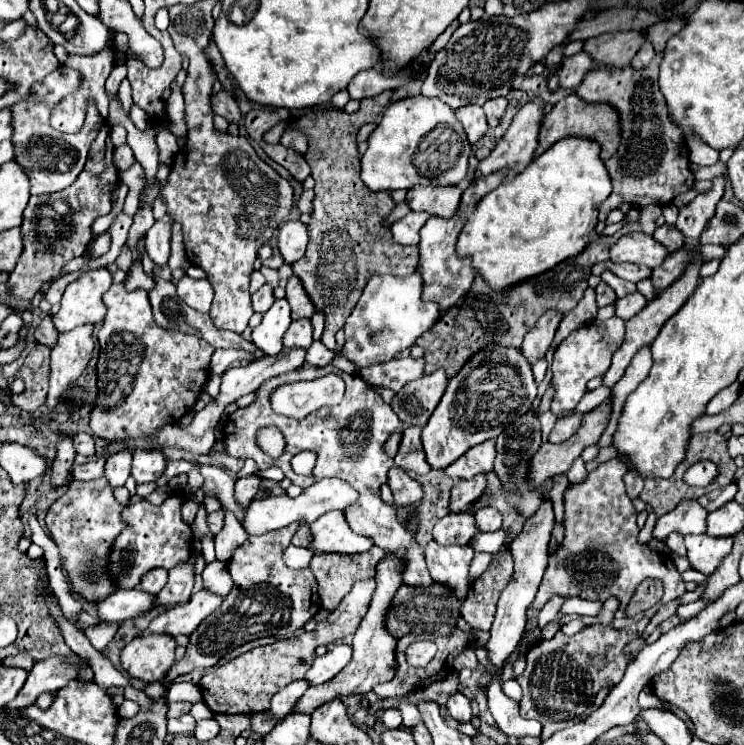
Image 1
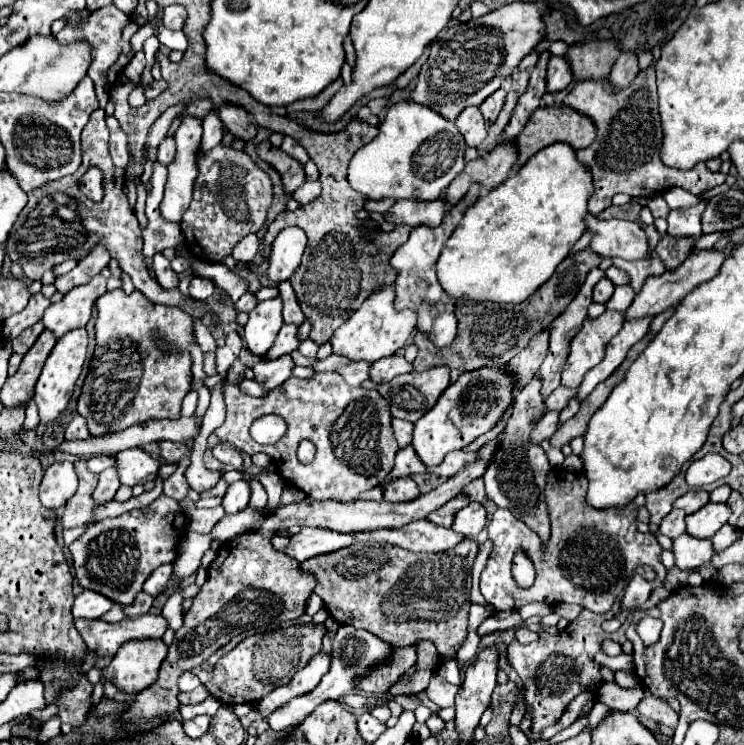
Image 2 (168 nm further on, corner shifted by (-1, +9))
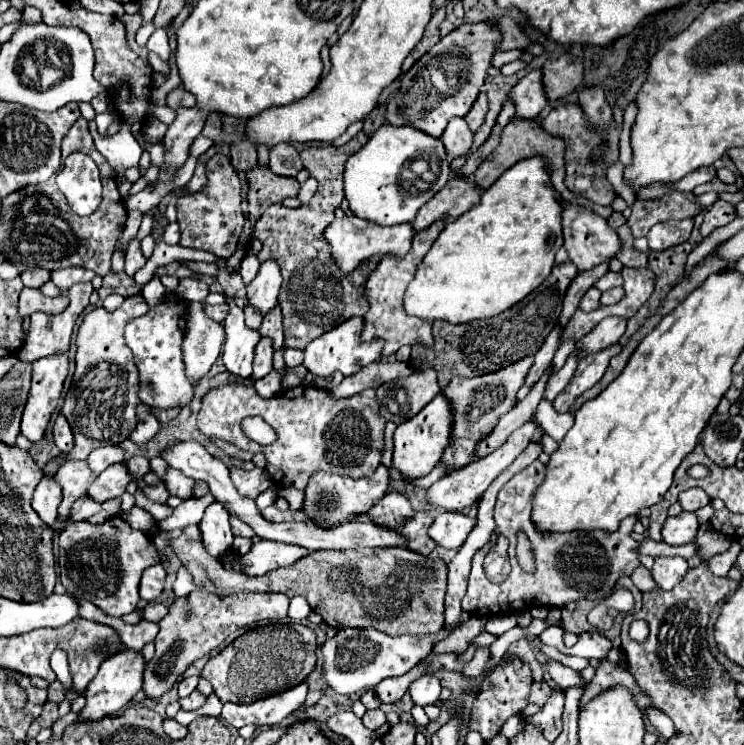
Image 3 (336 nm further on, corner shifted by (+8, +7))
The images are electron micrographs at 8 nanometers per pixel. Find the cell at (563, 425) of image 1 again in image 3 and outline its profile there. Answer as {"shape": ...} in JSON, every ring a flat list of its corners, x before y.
{"shape":[[527,422,527,424,523,424,519,430,515,430,499,450,491,452,491,454,485,456,483,460,477,460,477,462,473,462,473,464,469,464,469,466,465,466,465,468,461,468,461,470,457,470,457,472,445,474,445,476,443,476,441,480,437,480,431,488,427,488,427,492,425,492,427,502,429,502,431,506,435,506,435,508,443,508,445,512,457,512,457,510,463,510,463,508,471,506,473,502,477,502,477,500,483,496,483,492,487,490,487,486,527,448,533,432,535,432,535,424,533,424,533,422]]}

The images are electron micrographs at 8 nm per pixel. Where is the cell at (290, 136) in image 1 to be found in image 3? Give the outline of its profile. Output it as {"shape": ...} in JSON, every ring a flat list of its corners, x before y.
{"shape":[[277,144,271,150,269,168,279,176,297,176,297,172,303,170,303,164,299,152,291,144]]}

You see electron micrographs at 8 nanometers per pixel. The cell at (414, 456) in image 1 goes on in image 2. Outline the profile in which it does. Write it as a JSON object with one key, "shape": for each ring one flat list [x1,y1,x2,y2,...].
{"shape":[[412,444,406,446,406,448,400,448,396,452,396,464,392,468,392,472,386,476,386,480,380,482,380,486,388,484,390,480,394,478,402,478,402,476,412,476,412,474,418,474,418,472,426,472,426,466,418,460]]}

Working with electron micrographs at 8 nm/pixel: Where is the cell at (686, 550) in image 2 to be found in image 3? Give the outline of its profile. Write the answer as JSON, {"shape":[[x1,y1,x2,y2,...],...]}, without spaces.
{"shape":[[673,556,673,558,655,558,655,564,651,568,651,576,657,582,661,590,671,590,675,584,687,574,687,560]]}

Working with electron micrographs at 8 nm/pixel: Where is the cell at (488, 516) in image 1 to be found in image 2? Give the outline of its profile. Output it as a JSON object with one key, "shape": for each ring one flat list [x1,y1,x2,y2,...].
{"shape":[[472,502,456,512,452,530,460,532,464,538,476,538,486,526,486,508,480,502]]}

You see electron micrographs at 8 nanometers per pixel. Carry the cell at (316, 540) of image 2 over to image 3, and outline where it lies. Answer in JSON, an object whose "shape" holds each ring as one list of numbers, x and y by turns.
{"shape":[[261,540,261,542,255,542,245,556,239,558,239,564,245,576,263,576,269,570,295,564,299,558,307,556,309,552,311,550,301,546]]}

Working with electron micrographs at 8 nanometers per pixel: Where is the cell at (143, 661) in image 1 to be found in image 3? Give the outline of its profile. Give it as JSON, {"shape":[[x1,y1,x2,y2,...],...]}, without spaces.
{"shape":[[127,648,115,656,109,656,101,664,97,676,89,682,89,686,85,690,85,700,87,700,85,708,79,712,79,718,75,722,95,722,95,720,103,720,103,718,113,716,119,710,123,710,143,686,143,670,145,670,145,660,135,650]]}

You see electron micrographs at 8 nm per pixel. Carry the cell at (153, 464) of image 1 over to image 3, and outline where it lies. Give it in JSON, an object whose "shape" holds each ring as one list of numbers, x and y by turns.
{"shape":[[113,464,95,478,95,482,87,488,87,496,91,500,103,504,105,500,123,496,129,482,131,482,131,476,127,474,125,466,123,464]]}

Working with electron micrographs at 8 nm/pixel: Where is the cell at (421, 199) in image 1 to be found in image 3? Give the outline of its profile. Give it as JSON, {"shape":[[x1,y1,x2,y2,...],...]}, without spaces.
{"shape":[[345,216,341,220,333,220,327,230,323,232,323,240,329,244,331,260,339,266,343,274,351,274,361,262,373,258,373,256,395,256,403,258,413,240,413,228,411,224,399,224,399,226,375,226,371,222,365,222,357,216]]}

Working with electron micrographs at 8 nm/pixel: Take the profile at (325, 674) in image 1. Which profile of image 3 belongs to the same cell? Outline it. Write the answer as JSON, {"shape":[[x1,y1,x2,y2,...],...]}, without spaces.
{"shape":[[307,684,293,686,285,692,255,700,251,704,223,704,221,720,233,728,241,728,245,724,253,726,273,726,279,724,283,718,287,718,291,712,303,706,307,696]]}

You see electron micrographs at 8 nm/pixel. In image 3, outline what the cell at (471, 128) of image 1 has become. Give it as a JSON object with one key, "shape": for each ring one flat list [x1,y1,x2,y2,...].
{"shape":[[453,118,447,124,447,130,443,132,441,140,445,144,447,154,451,158,457,158,457,156,465,156,469,152,471,142,473,142,473,132,469,130,469,126,463,118]]}

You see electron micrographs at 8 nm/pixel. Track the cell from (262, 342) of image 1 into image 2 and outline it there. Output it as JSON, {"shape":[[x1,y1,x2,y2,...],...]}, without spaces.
{"shape":[[270,298,260,302,252,312,244,326,244,342,254,354,266,354,268,348,274,344,280,328,284,326,282,318,282,300]]}

